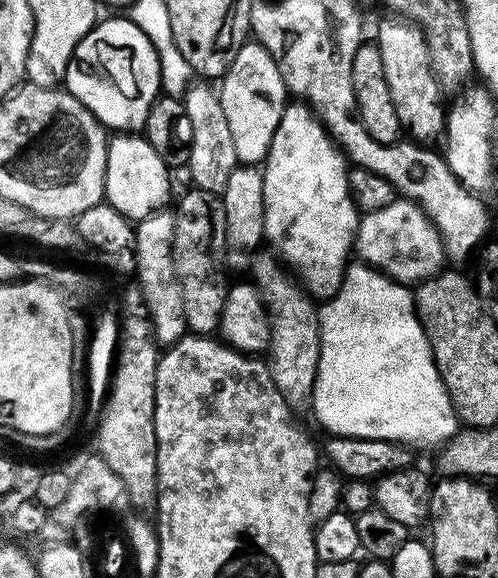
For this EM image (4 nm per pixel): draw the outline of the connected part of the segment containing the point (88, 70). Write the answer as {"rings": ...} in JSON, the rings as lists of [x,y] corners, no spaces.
{"rings":[[[131,19],[125,21],[98,20],[93,29],[75,47],[71,59],[65,68],[64,88],[108,130],[140,132],[146,123],[146,117],[153,102],[161,91],[161,69],[157,52],[146,36],[144,29],[139,29]]]}

